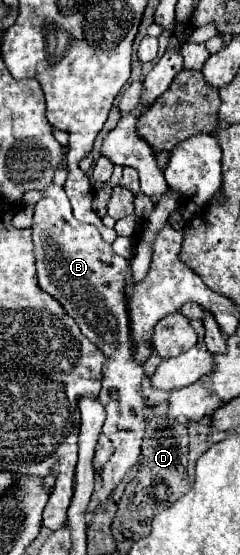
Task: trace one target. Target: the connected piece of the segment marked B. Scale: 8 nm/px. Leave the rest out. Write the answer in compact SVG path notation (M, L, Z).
M50 182L48 188L42 190L44 198L34 204L34 224L32 224L32 244L34 244L34 258L36 258L36 270L38 270L38 284L44 292L54 296L64 310L76 320L84 336L94 342L102 354L106 356L106 364L102 366L102 390L100 390L100 402L106 408L106 422L102 428L102 434L106 434L112 444L114 452L108 460L108 464L102 470L102 488L108 492L108 496L114 492L114 488L122 482L126 472L138 462L140 456L140 444L144 438L144 394L142 394L142 366L132 356L132 340L130 340L130 326L128 326L128 314L126 314L126 280L130 276L130 262L124 256L118 256L108 242L102 240L100 232L92 224L84 224L74 218L70 200L62 186Z

